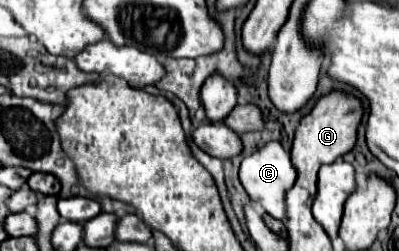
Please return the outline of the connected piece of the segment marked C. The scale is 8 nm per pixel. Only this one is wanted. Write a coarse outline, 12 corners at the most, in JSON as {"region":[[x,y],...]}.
{"region":[[277,141],[243,159],[241,185],[269,215],[285,215],[295,167]]}

